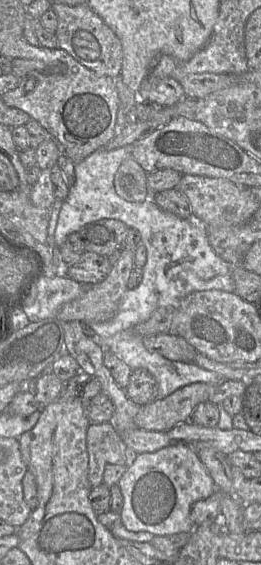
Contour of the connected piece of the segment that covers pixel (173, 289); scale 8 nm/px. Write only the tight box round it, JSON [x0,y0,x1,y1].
[54,145,235,399]

